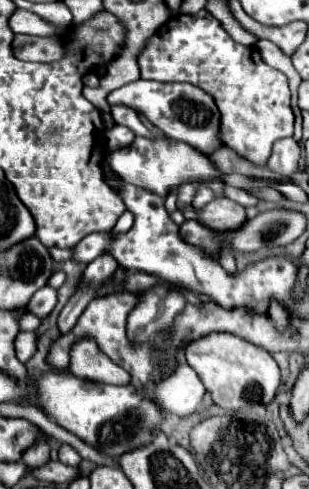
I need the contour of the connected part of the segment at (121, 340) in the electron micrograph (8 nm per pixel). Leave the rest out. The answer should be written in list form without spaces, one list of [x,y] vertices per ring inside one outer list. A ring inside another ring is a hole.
[[[118,292],[118,294],[108,294],[108,296],[104,296],[104,298],[102,298],[102,296],[94,298],[94,300],[88,304],[88,308],[82,312],[82,316],[80,316],[80,320],[76,322],[76,326],[72,328],[72,332],[60,336],[60,338],[54,342],[54,346],[52,346],[52,350],[50,350],[50,354],[48,354],[48,362],[50,362],[52,366],[56,366],[56,368],[62,368],[62,370],[68,368],[68,362],[70,362],[68,350],[70,350],[72,342],[80,340],[80,336],[92,336],[92,338],[96,340],[96,344],[100,346],[100,350],[102,350],[108,358],[112,358],[112,362],[116,362],[118,366],[122,366],[122,368],[132,376],[132,380],[134,380],[136,384],[144,384],[144,386],[146,386],[146,384],[150,384],[152,380],[156,380],[158,374],[156,374],[154,362],[150,360],[150,356],[152,356],[150,344],[132,346],[132,344],[128,342],[128,338],[126,338],[126,318],[128,318],[130,310],[136,306],[136,302],[138,302],[138,296],[136,296],[136,294],[128,294],[128,292]]]

